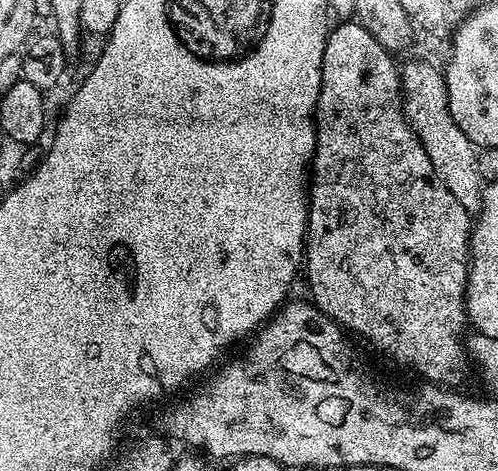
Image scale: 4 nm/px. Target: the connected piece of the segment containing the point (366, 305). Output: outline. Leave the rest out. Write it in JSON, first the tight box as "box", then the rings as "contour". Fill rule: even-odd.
{"box":[304,19,472,387],"contour":[[[346,19],[329,30],[326,39],[326,50],[322,60],[322,86],[318,96],[318,106],[314,109],[314,160],[308,170],[308,208],[306,210],[306,244],[304,246],[304,277],[310,288],[309,300],[324,315],[328,315],[343,330],[351,334],[359,333],[367,337],[382,353],[387,353],[394,361],[407,365],[419,373],[419,378],[443,387],[458,387],[466,377],[468,354],[463,334],[467,332],[466,316],[466,283],[470,271],[470,230],[472,228],[471,210],[459,203],[456,195],[440,183],[436,171],[432,171],[432,163],[428,163],[428,155],[416,139],[416,135],[406,122],[402,110],[402,86],[400,71],[395,65],[395,58],[368,35],[368,31],[357,20]]]}

